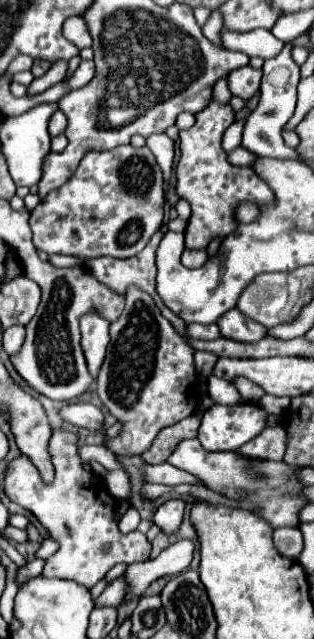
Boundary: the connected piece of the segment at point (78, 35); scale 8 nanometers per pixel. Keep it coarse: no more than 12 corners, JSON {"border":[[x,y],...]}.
{"border":[[83,16],[69,17],[63,34],[79,50],[91,46]]}

